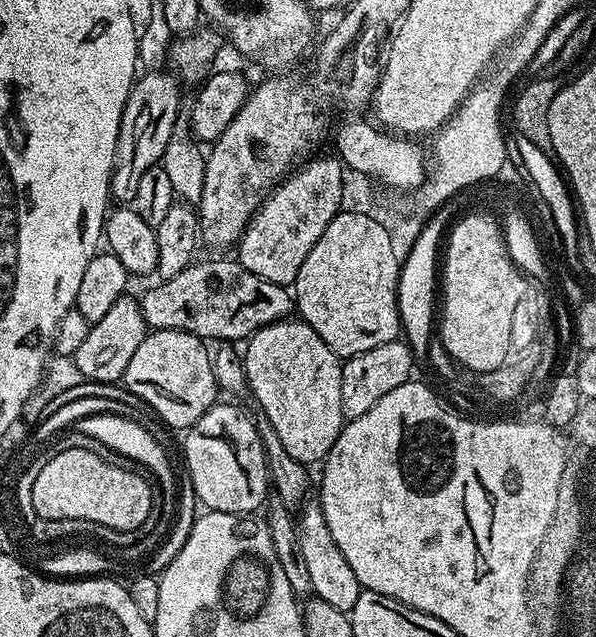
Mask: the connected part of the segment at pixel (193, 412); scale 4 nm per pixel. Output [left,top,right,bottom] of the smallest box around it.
[122,330,219,431]

